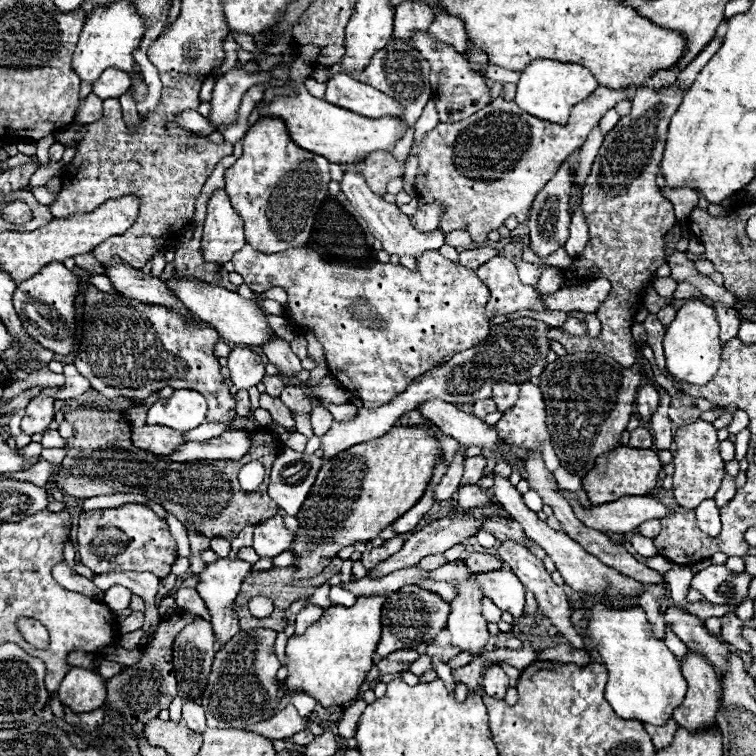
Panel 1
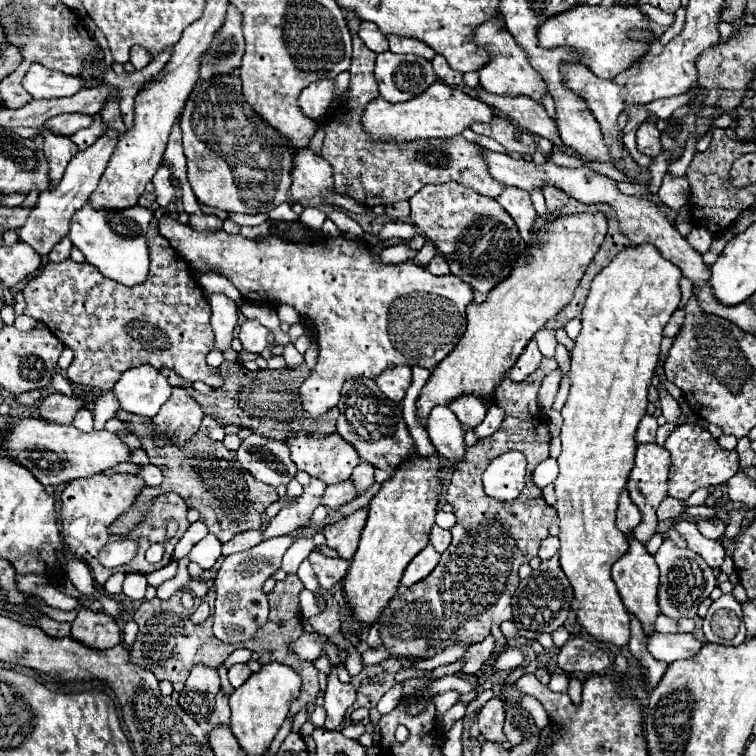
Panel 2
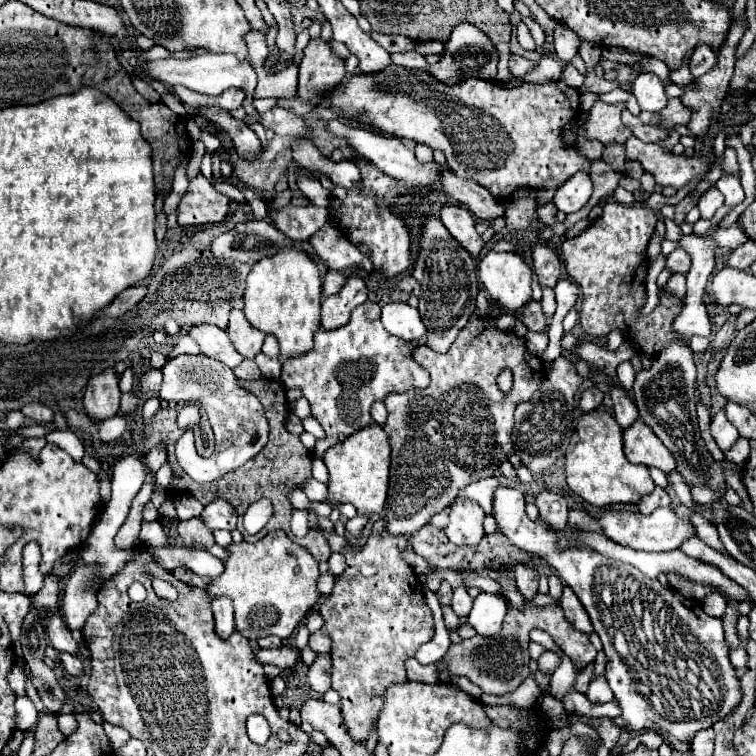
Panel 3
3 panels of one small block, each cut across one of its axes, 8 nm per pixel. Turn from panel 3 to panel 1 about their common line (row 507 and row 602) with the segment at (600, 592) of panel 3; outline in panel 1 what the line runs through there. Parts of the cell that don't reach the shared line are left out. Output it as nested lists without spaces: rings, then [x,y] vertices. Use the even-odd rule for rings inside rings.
[[[494,570],[472,574],[474,582],[482,588],[482,594],[490,598],[502,612],[510,612],[514,618],[522,618],[524,610],[524,586],[508,570]]]

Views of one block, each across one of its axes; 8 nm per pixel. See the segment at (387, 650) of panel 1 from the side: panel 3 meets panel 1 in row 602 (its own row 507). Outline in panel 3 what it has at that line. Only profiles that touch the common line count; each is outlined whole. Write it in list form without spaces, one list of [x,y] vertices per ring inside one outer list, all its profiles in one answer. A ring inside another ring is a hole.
[[[478,316],[470,318],[446,354],[432,352],[428,346],[418,346],[414,350],[414,360],[430,372],[432,384],[426,390],[408,390],[406,394],[392,394],[384,400],[388,410],[384,432],[390,438],[392,454],[390,488],[382,516],[386,518],[386,530],[390,534],[412,534],[420,530],[434,514],[448,508],[464,486],[496,474],[500,462],[514,452],[510,438],[514,426],[514,408],[532,398],[544,374],[542,362],[528,352],[524,338],[518,338],[514,332],[498,330],[494,326],[494,318]],[[506,368],[516,376],[516,384],[510,394],[502,394],[496,386],[498,374]]]

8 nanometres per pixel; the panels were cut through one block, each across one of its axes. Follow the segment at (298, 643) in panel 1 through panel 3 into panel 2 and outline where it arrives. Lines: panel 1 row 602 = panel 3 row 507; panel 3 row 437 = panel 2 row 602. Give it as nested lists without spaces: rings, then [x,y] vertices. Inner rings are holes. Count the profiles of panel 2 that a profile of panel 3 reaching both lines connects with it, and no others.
[[[410,456],[394,470],[390,480],[382,484],[380,492],[368,504],[368,520],[344,580],[344,596],[350,606],[354,606],[354,614],[362,618],[366,628],[380,618],[386,602],[394,598],[394,590],[400,586],[398,578],[402,578],[406,562],[410,562],[410,558],[428,544],[428,534],[434,526],[442,490],[442,482],[438,480],[440,462],[440,456]]]

